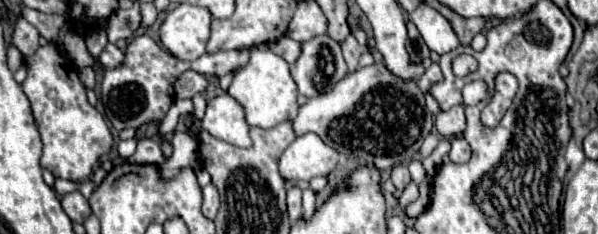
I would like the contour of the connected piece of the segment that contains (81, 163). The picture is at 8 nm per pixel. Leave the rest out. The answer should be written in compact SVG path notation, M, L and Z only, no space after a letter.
M52 41L40 45L34 55L26 57L26 67L28 77L22 83L22 91L32 103L32 113L44 145L40 165L52 171L54 177L76 183L88 179L100 157L110 151L114 141L104 117L88 103L86 87L76 75L76 65L64 57Z

